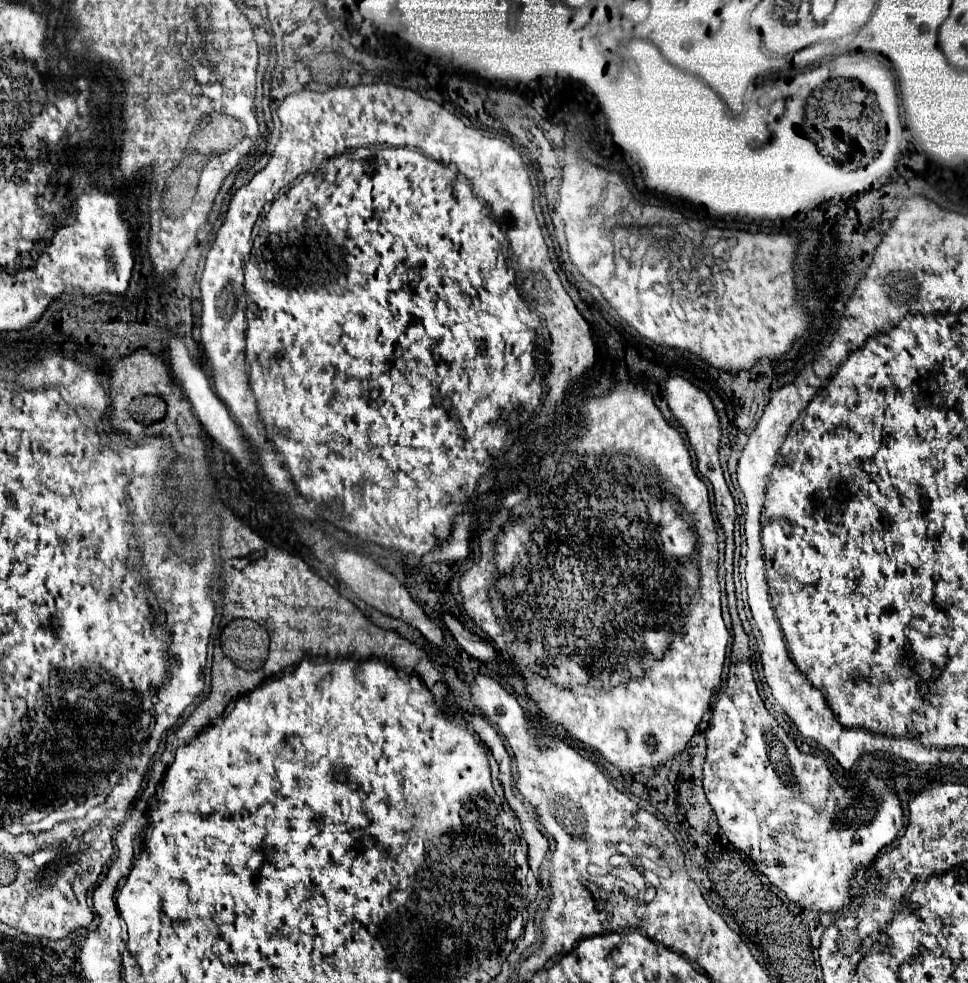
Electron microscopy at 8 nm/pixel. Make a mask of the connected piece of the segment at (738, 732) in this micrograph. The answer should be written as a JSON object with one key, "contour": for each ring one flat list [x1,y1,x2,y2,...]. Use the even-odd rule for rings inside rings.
{"contour":[[725,552,725,590,729,600,729,614,733,620,733,646,729,656,729,678,727,688,719,694,711,726,705,730,707,736,707,760,703,764,703,788,707,800,717,814,719,826,731,840,731,844,745,852,757,868,775,884,779,890,787,894,791,902,801,908,835,912,851,904,849,880,859,866,869,866,871,860,879,854,879,850,891,844,899,830,903,828,903,812,899,799,895,796,894,783,878,778,870,773,867,778,867,800,865,794,855,800,849,796,853,790,845,790,831,776,823,758,801,752,795,742,779,728,777,720,765,708,753,672,751,672,751,654,749,654,749,638,741,626,735,606,735,590,733,590,733,552]]}

